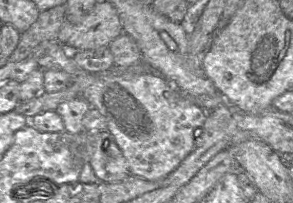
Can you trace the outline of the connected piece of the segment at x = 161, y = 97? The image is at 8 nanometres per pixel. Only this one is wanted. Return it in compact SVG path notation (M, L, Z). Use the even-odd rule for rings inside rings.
M45 41L32 57L41 70L61 70L71 77L71 84L80 87L80 96L91 107L96 108L107 120L107 131L112 134L129 166L130 175L148 181L160 180L172 173L194 148L196 129L203 127L207 112L188 102L177 87L156 72L147 72L135 77L123 77L112 72L88 72L81 69L69 54L69 50L58 41Z

